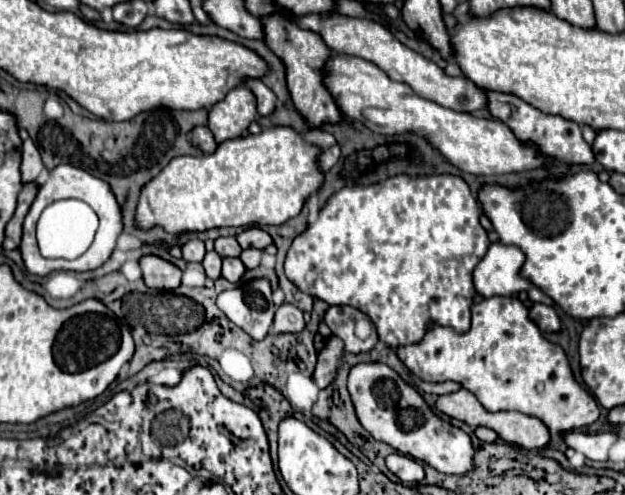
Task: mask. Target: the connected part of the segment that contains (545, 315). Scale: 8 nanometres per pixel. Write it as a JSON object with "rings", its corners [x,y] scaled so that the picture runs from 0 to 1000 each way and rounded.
{"rings":[[[856,612],[846,624],[846,640],[856,648],[856,657],[869,669],[869,673],[888,673],[898,669],[898,644],[888,632],[888,624],[882,616],[869,616],[869,612]]]}

